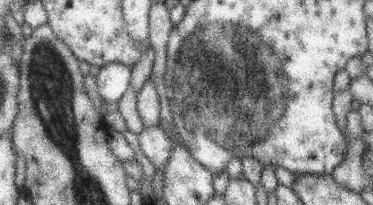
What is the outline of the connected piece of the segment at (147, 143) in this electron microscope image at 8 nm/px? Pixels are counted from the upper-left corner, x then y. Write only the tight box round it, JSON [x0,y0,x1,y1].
[139,125,174,171]

